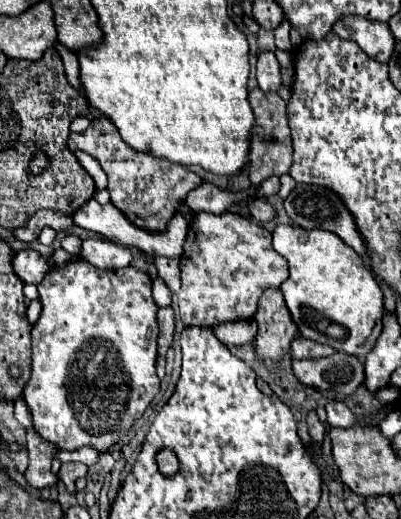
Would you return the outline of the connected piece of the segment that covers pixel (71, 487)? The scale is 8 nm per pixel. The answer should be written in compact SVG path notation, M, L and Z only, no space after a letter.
M65 462L59 470L59 478L63 480L63 484L71 494L75 494L75 480L85 474L87 474L87 466L81 462Z

